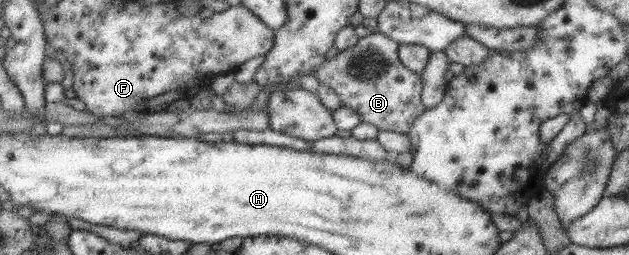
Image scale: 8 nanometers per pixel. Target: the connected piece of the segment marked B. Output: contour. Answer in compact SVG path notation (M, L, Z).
M372 31L360 37L353 46L337 52L333 58L325 58L310 74L319 84L335 92L342 107L353 110L360 122L370 124L378 131L406 135L425 107L420 101L421 78L401 64L398 45L382 33Z

